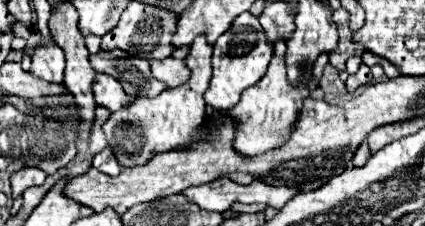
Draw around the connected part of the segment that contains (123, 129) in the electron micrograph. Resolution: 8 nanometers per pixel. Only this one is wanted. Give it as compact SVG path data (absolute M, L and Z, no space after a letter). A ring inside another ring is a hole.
M198 36L192 42L190 56L186 58L188 68L192 70L192 78L184 86L170 88L156 98L142 96L134 100L128 108L122 108L108 118L108 122L102 128L104 128L110 148L114 150L116 160L122 166L140 166L140 164L146 164L146 160L152 160L154 154L190 148L194 132L206 120L204 92L208 88L208 80L212 74L210 56L212 56L210 44L206 42L204 36ZM128 134L134 134L134 136L128 136Z

